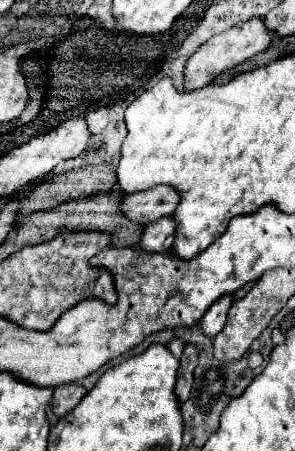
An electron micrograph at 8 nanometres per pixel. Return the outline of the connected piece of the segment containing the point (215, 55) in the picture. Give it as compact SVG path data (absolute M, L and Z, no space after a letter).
M261 19L245 21L243 25L231 27L225 33L219 33L219 35L211 37L207 43L203 43L187 59L187 65L185 65L185 91L193 91L193 89L201 89L201 87L209 85L217 75L221 75L221 73L233 69L235 65L245 63L253 55L265 51L271 45L271 39L273 39L273 31L269 31Z

